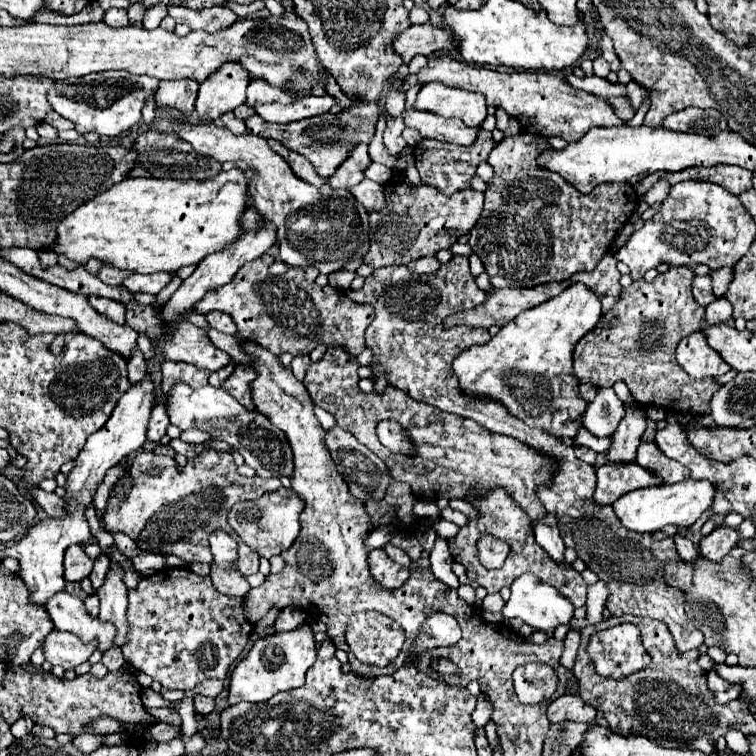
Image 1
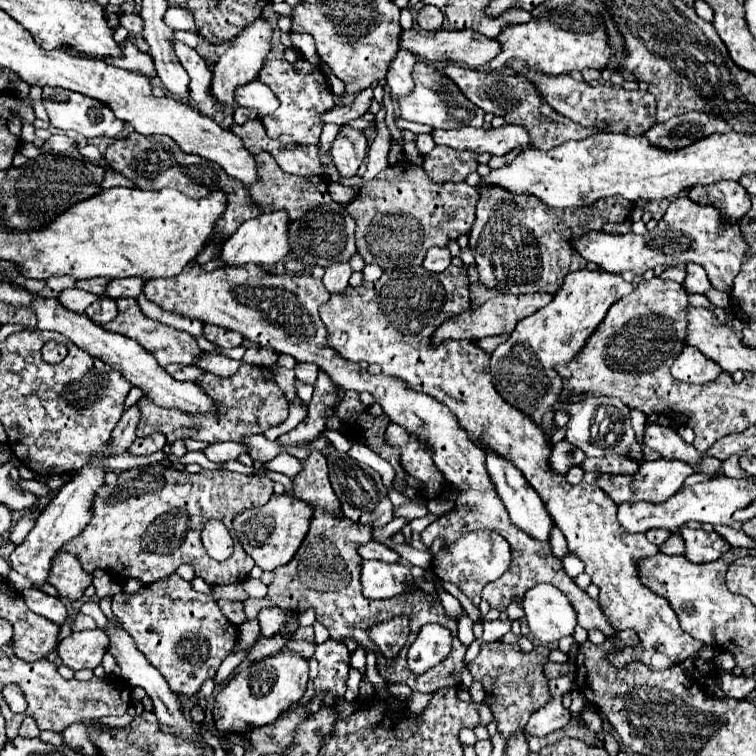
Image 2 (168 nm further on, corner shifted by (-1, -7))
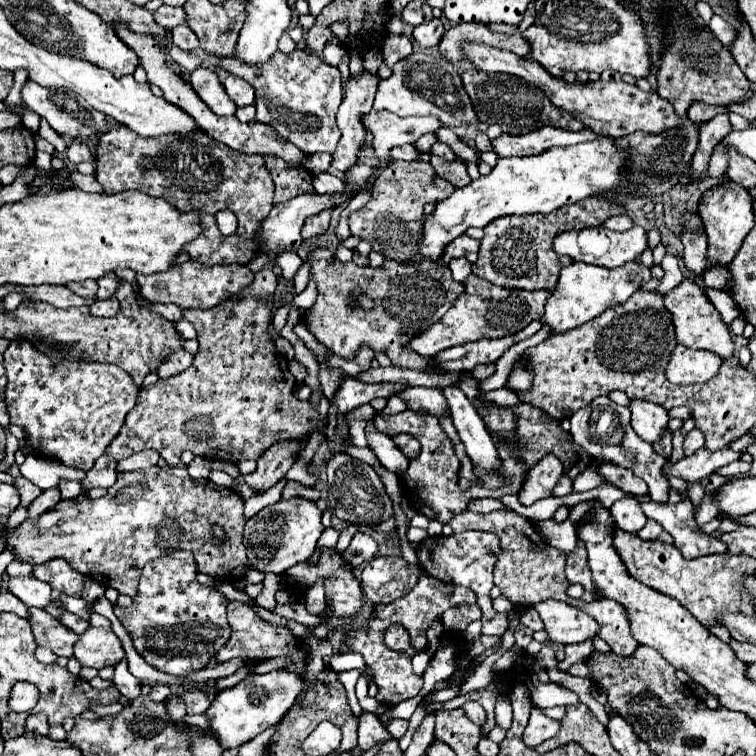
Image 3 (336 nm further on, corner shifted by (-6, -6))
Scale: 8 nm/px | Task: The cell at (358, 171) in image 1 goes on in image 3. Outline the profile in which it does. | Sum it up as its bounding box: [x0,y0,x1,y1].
[333,71,379,171]

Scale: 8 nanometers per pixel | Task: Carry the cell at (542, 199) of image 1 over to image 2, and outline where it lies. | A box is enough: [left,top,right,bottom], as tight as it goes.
[470,188,632,294]

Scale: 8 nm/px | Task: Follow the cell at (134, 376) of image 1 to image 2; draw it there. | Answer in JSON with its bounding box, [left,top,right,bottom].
[112,404,140,456]

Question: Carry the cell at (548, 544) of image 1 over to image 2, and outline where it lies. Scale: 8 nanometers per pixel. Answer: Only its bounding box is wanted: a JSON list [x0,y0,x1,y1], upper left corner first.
[486,452,552,542]

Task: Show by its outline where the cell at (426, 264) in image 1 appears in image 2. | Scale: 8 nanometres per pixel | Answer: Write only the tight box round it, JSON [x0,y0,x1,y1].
[424,248,452,272]

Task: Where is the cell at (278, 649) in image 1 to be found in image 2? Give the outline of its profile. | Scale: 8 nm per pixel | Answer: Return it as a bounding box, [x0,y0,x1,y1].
[212,652,308,734]

